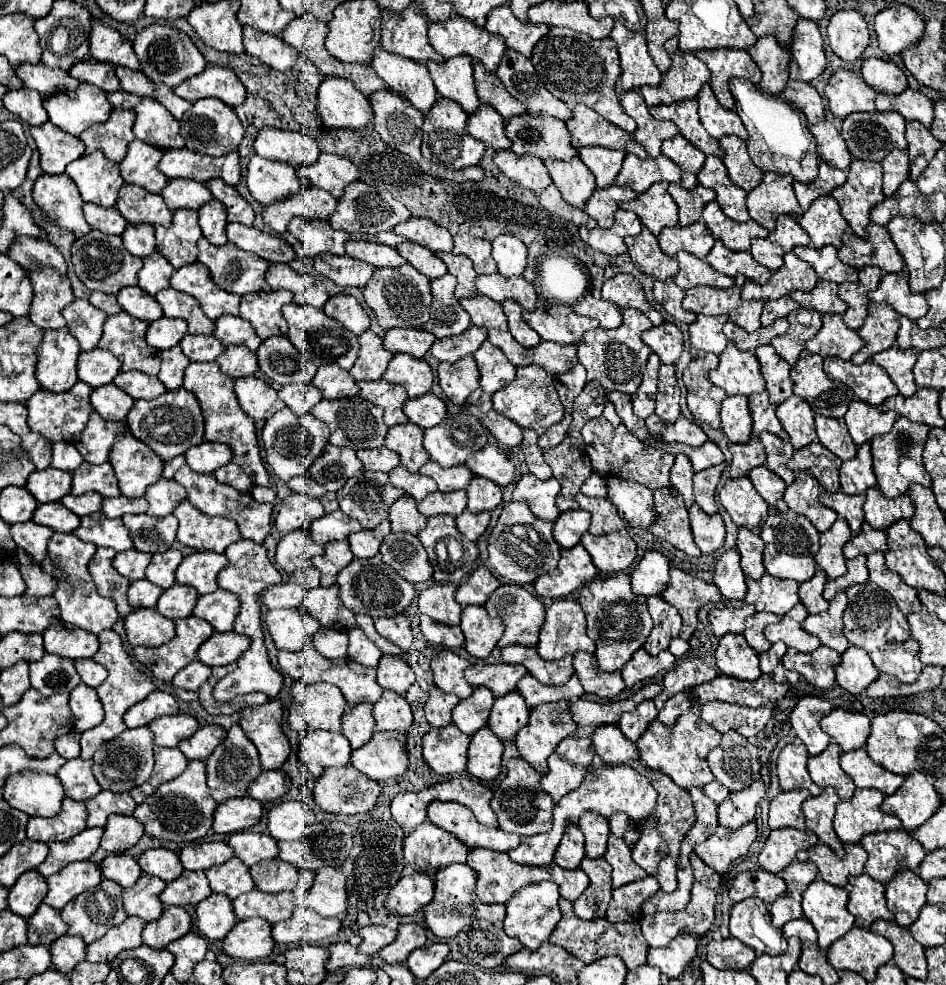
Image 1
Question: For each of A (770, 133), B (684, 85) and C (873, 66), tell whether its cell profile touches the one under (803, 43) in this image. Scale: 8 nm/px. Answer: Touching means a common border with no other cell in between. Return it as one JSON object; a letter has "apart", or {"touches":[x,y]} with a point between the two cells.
{"A":"apart","B":"apart","C":"apart"}

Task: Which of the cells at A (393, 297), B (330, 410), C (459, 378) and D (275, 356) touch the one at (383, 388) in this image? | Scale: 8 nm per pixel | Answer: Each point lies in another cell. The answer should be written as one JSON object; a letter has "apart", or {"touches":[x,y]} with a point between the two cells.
{"A":"apart","B":{"touches":[378,406]},"C":"apart","D":"apart"}

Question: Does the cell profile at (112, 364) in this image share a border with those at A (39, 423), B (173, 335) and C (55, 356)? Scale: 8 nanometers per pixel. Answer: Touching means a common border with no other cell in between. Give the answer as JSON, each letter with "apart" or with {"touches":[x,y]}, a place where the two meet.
{"A":{"touches":[86,382]},"B":"apart","C":{"touches":[76,366]}}

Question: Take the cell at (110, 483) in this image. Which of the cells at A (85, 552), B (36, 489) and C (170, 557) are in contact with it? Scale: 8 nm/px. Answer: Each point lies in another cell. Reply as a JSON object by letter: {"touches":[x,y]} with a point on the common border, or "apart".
{"A":"apart","B":{"touches":[71,482]},"C":"apart"}

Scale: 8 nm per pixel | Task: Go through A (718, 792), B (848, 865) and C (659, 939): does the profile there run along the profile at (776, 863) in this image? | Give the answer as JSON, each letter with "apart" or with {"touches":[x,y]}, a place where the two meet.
{"A":"apart","B":{"touches":[805,850]},"C":"apart"}

